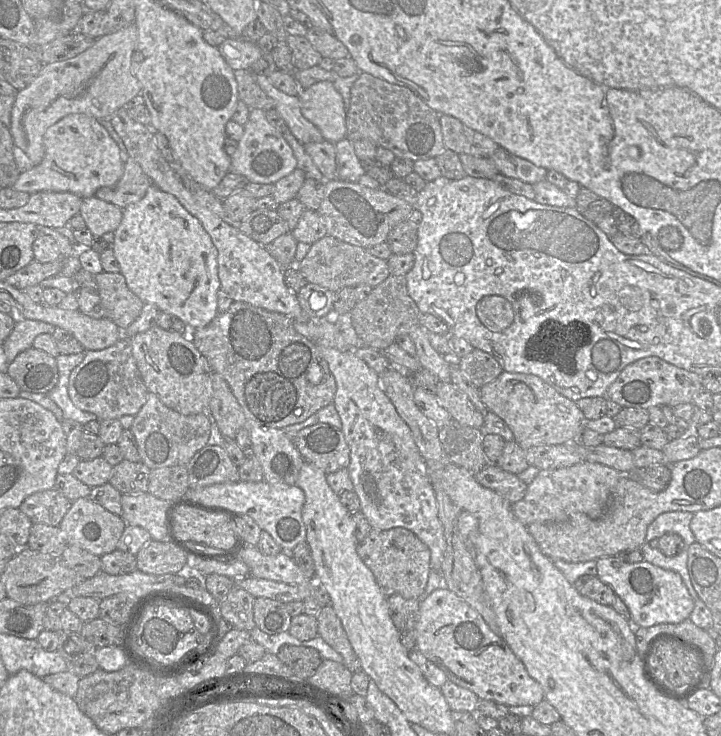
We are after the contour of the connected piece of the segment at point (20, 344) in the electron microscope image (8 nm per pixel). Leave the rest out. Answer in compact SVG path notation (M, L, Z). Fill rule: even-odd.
M17 317L12 333L3 343L8 363L13 362L19 353L31 348L38 335L53 334L55 328L47 322Z

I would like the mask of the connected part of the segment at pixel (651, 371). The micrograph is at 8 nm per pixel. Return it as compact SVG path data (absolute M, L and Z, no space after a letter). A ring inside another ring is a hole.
M648 356L645 358L641 358L629 365L627 365L619 374L619 376L617 377L617 379L609 386L609 388L606 391L605 396L597 396L597 397L606 397L607 400L611 400L617 404L619 404L620 406L622 406L622 408L641 408L641 409L649 409L653 406L656 407L661 407L661 406L669 406L669 407L674 407L676 405L679 404L685 404L685 403L692 403L693 398L695 396L695 394L697 394L699 391L701 391L703 389L702 386L702 382L701 382L701 376L693 373L693 372L689 372L687 370L684 370L682 368L679 368L671 363L668 363L666 361L664 361L663 359L656 357L656 356Z

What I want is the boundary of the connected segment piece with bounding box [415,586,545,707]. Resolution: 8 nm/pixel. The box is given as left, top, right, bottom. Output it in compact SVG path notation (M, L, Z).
M445 586L420 599L415 647L442 669L449 680L471 690L480 700L493 700L507 707L534 707L545 699L541 685L529 675L504 639Z

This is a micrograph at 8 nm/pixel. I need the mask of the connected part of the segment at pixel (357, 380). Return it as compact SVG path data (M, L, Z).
M317 345L317 348L336 380L333 403L342 422L341 431L350 447L350 464L347 469L353 483L353 491L359 497L362 513L373 529L402 527L412 531L430 549L430 568L441 571L446 549L444 530L438 518L436 497L427 474L427 466L414 442L410 428L384 392L379 374L358 358L354 350L340 351L322 345Z

